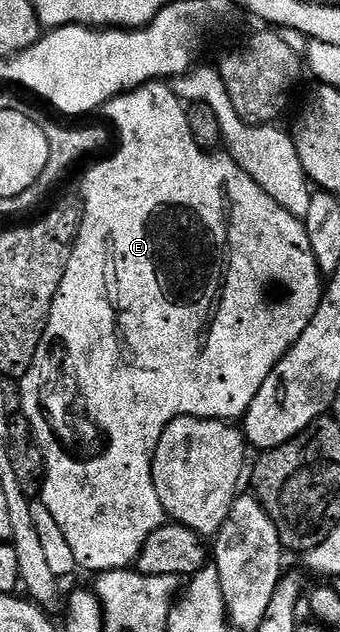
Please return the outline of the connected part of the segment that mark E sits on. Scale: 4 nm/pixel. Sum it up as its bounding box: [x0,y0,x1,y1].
[19,81,324,572]

